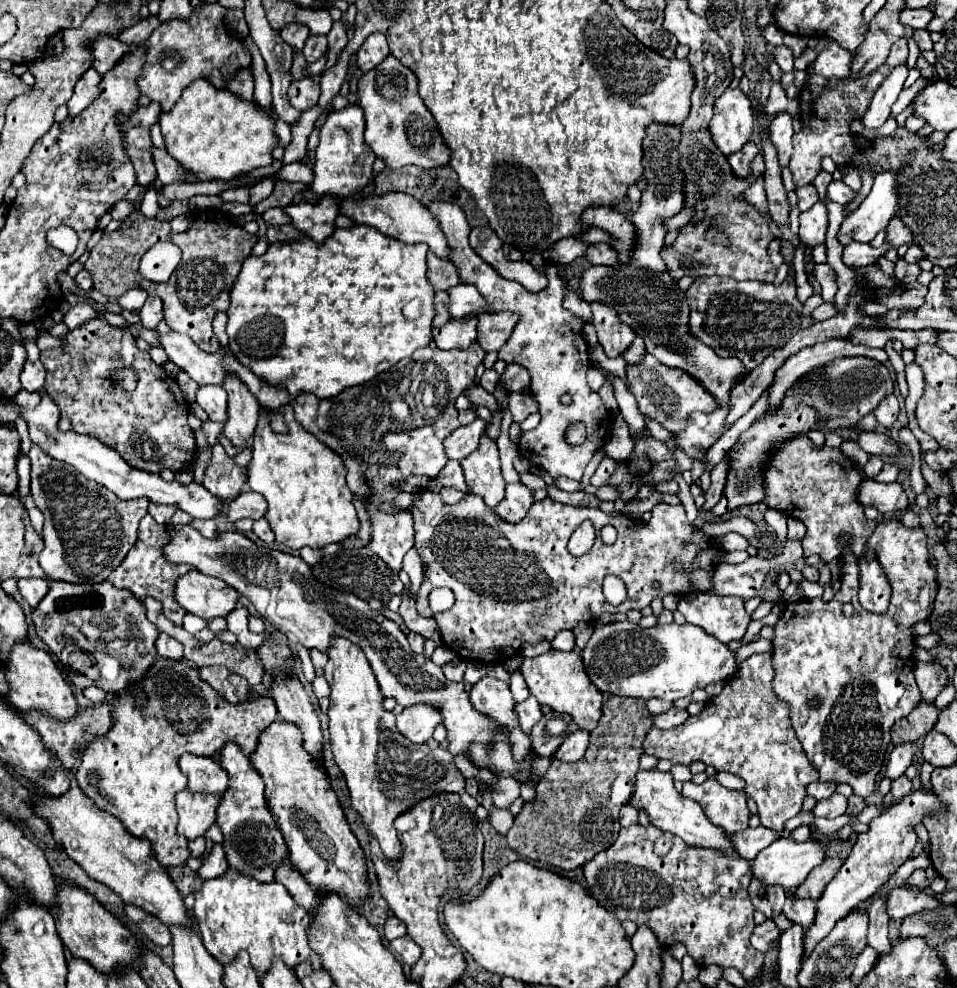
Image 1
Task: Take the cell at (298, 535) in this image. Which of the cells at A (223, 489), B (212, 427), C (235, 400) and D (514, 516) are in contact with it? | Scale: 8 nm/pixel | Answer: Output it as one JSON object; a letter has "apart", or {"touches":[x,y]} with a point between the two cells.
{"A":{"touches":[246,477]},"B":"apart","C":{"touches":[255,425]},"D":"apart"}

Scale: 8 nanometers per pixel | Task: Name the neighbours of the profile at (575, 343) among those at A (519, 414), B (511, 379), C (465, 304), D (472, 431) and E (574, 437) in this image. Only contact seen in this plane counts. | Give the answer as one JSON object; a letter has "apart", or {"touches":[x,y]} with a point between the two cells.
{"A":{"touches":[535,400]},"B":{"touches":[525,368]},"C":{"touches":[478,291]},"D":"apart","E":{"touches":[568,429]}}

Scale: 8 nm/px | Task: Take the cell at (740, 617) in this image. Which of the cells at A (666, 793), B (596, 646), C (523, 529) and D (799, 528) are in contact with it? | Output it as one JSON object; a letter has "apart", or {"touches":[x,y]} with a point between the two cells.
{"A":"apart","B":{"touches":[707,632]},"C":{"touches":[696,592]},"D":"apart"}

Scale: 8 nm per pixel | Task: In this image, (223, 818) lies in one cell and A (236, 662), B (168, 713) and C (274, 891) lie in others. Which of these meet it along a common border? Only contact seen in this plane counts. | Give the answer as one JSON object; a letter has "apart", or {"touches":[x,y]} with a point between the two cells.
{"A":"apart","B":{"touches":[237,746]},"C":{"touches":[250,877]}}

